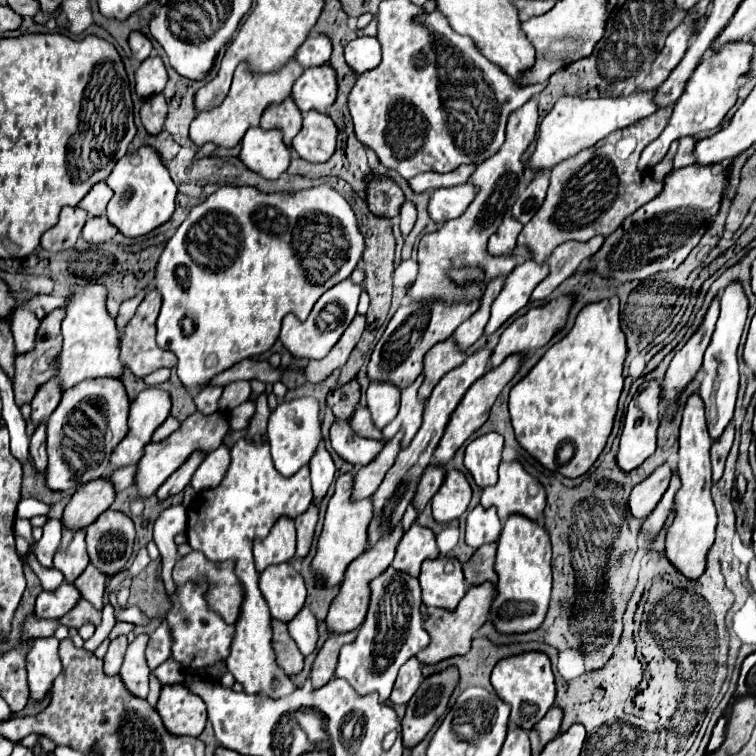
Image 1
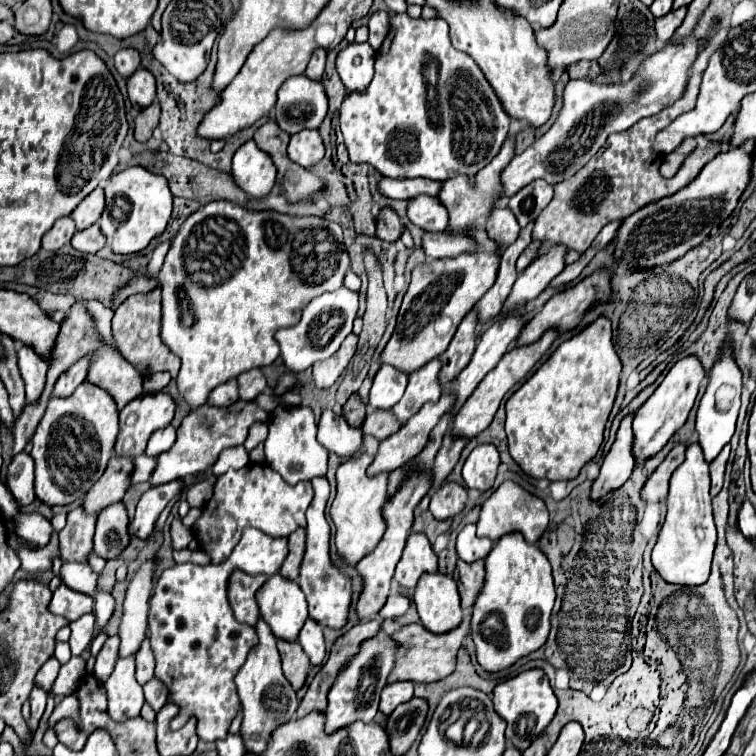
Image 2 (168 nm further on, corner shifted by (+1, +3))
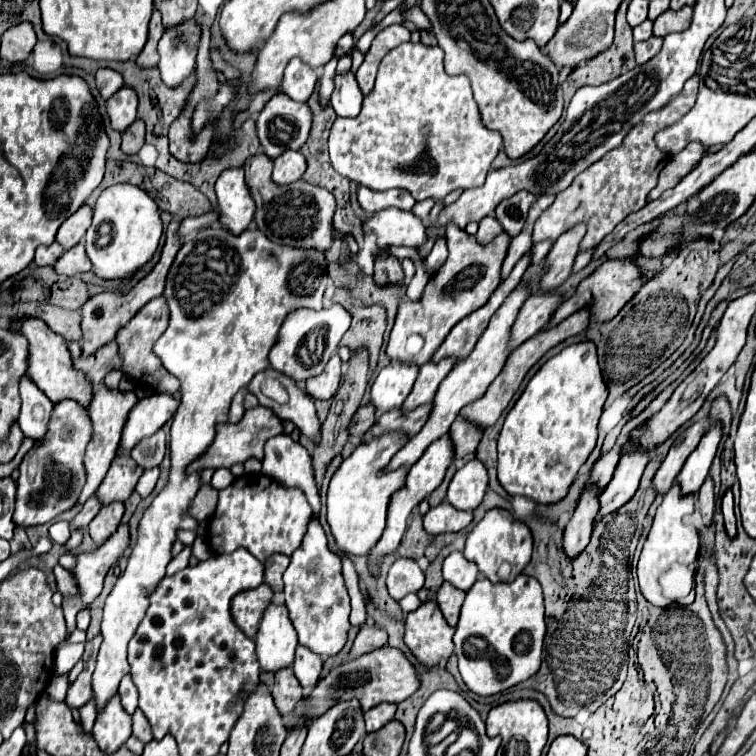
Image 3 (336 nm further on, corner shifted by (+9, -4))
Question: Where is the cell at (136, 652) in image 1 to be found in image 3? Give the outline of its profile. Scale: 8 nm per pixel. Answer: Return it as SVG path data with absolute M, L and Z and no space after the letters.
M115 695L103 713L97 715L93 737L99 749L107 755L115 753L125 741L131 737L131 717L125 713L125 709L119 703L119 695Z

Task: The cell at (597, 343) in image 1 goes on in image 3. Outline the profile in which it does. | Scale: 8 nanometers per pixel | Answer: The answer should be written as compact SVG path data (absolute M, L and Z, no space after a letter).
M591 341L575 343L565 347L559 355L551 357L527 383L527 389L517 399L513 409L507 413L499 441L497 441L497 479L509 495L523 495L541 505L553 505L561 501L579 467L587 461L597 443L597 423L601 417L603 403L607 399L607 385L601 377L597 363L597 349Z

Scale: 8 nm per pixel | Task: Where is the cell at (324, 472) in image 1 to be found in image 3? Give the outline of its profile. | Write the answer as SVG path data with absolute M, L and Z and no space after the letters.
M311 519L303 543L291 555L291 563L283 573L283 581L285 581L285 591L283 591L285 607L299 635L299 645L323 657L337 655L347 643L351 607L349 607L347 587L341 575L341 559L329 551L327 537L319 521Z

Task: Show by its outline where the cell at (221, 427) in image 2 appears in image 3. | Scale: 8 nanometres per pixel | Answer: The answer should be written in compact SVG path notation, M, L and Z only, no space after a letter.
M255 407L255 409L249 409L243 419L233 425L233 423L223 423L217 427L217 437L213 441L213 445L207 449L207 453L191 463L187 467L187 473L191 471L197 471L197 469L203 469L203 467L211 467L211 469L219 469L219 467L231 467L235 463L245 463L247 459L255 457L255 459L263 459L265 453L263 453L263 445L267 443L267 439L271 437L277 437L283 433L283 423L279 417L275 417L275 413L267 407Z

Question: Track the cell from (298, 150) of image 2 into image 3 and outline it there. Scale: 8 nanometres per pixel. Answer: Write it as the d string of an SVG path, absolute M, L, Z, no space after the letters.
M287 151L283 155L279 155L273 161L273 181L277 185L289 185L297 179L301 179L301 175L305 173L307 163L305 157L299 151Z

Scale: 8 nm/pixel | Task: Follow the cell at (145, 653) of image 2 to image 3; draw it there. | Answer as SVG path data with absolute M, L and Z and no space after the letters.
M125 675L123 681L121 681L121 685L119 685L119 697L121 697L123 709L129 715L133 715L135 709L137 709L137 689L135 689L135 685L133 685L133 681L131 681L129 675Z

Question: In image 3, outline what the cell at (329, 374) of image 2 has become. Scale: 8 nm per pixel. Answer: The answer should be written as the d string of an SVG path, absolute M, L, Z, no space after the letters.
M333 355L321 375L307 379L307 393L313 399L321 399L321 401L331 399L337 393L339 381L341 381L341 359L339 355Z

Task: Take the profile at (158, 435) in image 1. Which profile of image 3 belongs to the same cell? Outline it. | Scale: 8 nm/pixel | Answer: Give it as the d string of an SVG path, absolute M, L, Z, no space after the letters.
M159 429L155 435L147 437L147 439L141 439L133 451L131 451L131 457L135 459L137 465L141 465L143 469L151 469L151 467L157 467L161 461L163 461L163 455L167 451L167 445L165 445L165 433Z

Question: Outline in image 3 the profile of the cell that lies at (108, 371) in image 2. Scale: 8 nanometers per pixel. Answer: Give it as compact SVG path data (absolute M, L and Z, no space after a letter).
M99 389L95 391L93 395L93 401L89 405L89 417L91 417L91 423L93 423L93 437L85 449L85 473L87 473L87 481L83 485L83 491L79 495L79 501L77 503L85 503L91 495L95 495L97 487L101 485L113 457L117 455L117 449L119 449L119 441L121 441L121 431L123 431L123 425L127 423L127 413L135 407L137 403L137 397L133 391L127 391L127 393L121 393L119 389Z

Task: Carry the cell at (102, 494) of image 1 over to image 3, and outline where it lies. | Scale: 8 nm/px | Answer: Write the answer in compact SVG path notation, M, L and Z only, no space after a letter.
M115 457L107 477L97 489L99 501L103 505L113 501L121 501L121 503L127 501L129 495L135 491L135 485L141 475L143 475L143 469L131 457Z

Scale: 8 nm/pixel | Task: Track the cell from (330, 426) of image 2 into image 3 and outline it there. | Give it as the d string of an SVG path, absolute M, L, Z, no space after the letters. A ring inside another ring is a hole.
M269 367L269 369L265 369L263 373L259 373L259 375L255 375L255 377L251 379L249 391L259 399L259 405L273 409L273 413L275 413L279 419L291 421L293 425L297 425L299 431L301 431L305 437L313 439L315 443L319 441L319 437L321 437L321 423L319 423L319 419L317 419L313 399L311 399L307 393L303 393L303 391L295 385L293 379L289 379L289 377L285 377L283 373L279 373L279 371L275 371L275 369ZM267 377L279 379L281 385L287 389L289 401L287 401L285 405L279 405L277 401L265 397L265 395L259 391L261 381L265 381Z

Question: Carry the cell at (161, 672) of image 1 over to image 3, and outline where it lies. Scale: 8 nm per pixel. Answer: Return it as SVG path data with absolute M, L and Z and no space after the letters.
M137 709L135 715L133 715L133 735L135 735L141 743L147 743L147 741L153 739L153 737L151 737L151 727L149 727L145 715L143 715L139 709Z

